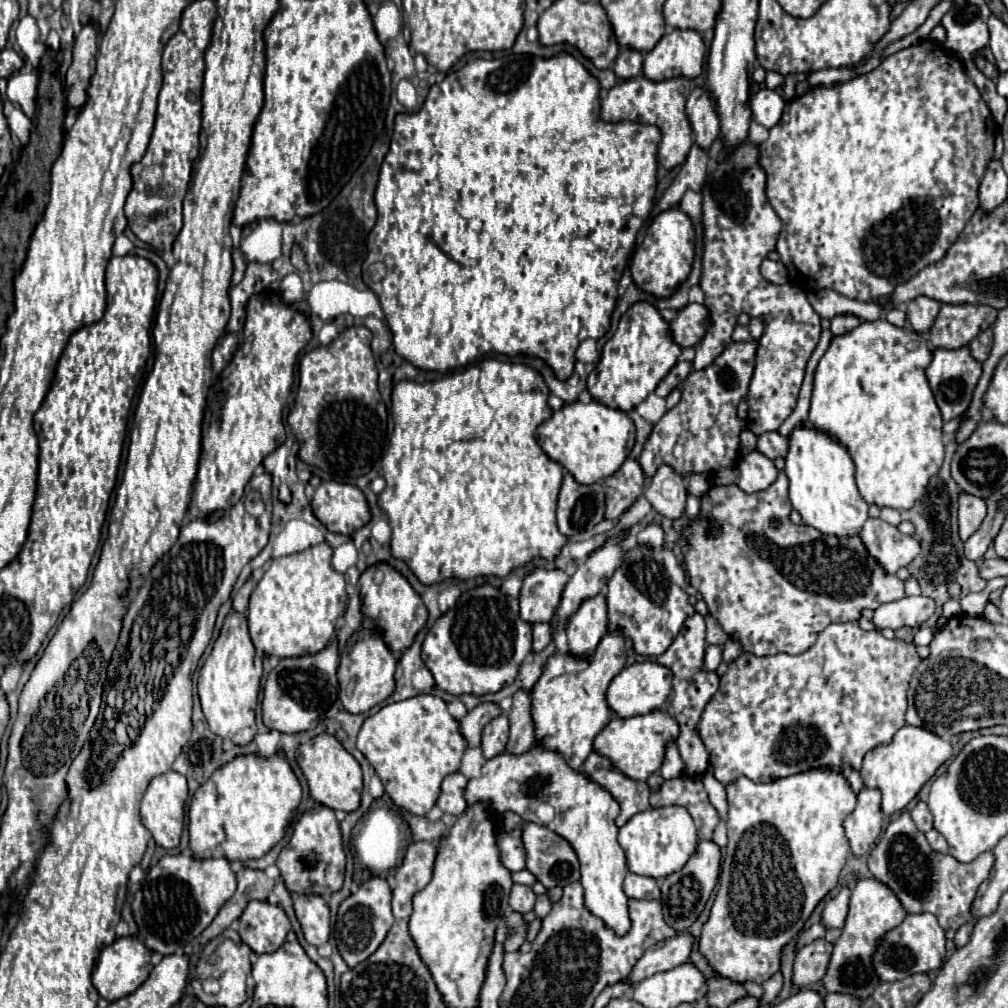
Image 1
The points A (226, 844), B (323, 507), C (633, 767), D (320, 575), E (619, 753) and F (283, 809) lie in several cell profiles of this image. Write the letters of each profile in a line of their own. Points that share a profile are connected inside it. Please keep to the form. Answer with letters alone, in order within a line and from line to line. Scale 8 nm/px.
A F
B
C E
D

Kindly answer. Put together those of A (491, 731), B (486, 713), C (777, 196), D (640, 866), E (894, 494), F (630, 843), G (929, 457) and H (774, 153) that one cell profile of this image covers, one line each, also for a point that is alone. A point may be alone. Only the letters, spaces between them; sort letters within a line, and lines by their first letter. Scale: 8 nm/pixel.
A
B
C H
D F
E G

